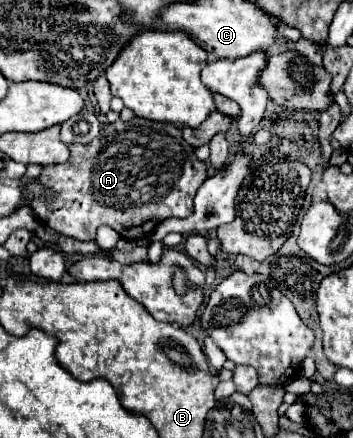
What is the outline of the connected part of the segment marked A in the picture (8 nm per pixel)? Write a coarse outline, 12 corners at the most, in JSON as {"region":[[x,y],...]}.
{"region":[[114,122],[30,208],[76,240],[186,218],[208,168],[176,126]]}

